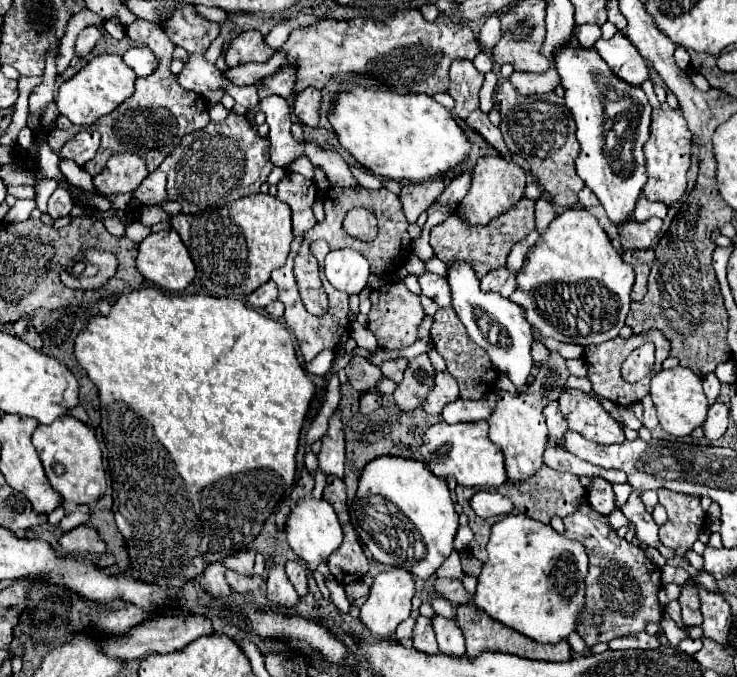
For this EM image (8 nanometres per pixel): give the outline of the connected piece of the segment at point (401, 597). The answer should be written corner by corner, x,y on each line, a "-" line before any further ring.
394,568
388,572
380,572
370,586
370,596
366,604
360,608
358,620
370,630
372,636
378,640
388,640
394,636
400,622
404,622
412,612
412,598
414,598
414,576
404,568

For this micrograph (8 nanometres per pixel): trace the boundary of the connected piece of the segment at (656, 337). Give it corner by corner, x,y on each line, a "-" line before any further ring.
646,330
646,332
642,332
642,334
630,336
628,340
624,340
624,338
618,336
618,338
614,338
614,340
604,342
604,344
586,348
584,360
586,360
586,364
588,364
588,378
592,380
592,388
596,390
596,394
600,394
600,396
612,400
612,402
618,404
618,406
630,406
630,404
634,404
634,402
638,402
638,400
642,400
642,398
646,396
646,392
648,392
648,388
650,388
650,378
643,378
640,382
636,382
636,384
628,384
628,382
622,378
622,374
620,374
620,368
622,368
622,362
626,360
626,356
628,356
634,348
642,346
644,342
652,342
655,346
655,363
652,372
656,374
658,370
662,370
662,362
664,362
664,360
668,358
668,354
670,354
670,342
668,342
668,340
664,338
664,334
658,332
658,330

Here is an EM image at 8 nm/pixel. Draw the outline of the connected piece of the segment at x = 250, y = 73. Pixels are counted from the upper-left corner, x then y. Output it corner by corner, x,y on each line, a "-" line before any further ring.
276,52
270,58
270,62
244,64
244,66
238,66
238,68
230,68
230,70
226,70
226,76
230,76
236,84
256,84
260,78
274,74
284,62
286,62
286,54

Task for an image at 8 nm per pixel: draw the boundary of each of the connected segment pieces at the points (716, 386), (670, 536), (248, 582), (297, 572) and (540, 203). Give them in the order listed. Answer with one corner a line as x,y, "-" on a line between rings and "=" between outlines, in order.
708,374
708,376
704,378
704,394
706,394
710,406
716,402
718,392
720,392
720,382
718,382
718,378
716,378
714,374
=
660,488
658,498
668,512
668,522
660,526
660,538
666,548
676,552
678,558
686,558
686,552
692,550
700,530
706,526
706,514
700,506
700,496
=
226,570
226,580
230,584
230,588
238,594
248,594
248,592
254,592
256,588
260,588
260,584
264,582
262,576
240,576
232,570
=
288,562
286,564
286,574
288,574
290,582
294,584
296,592
300,596
306,596
308,594
308,576
306,576
304,564
300,564
300,562
=
538,198
536,200
536,230
542,234
554,218
556,218
556,212
552,204
546,198

